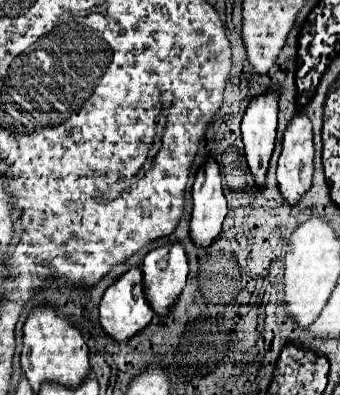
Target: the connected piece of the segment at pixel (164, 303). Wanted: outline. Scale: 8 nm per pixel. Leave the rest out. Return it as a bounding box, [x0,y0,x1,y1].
[143,242,189,314]

